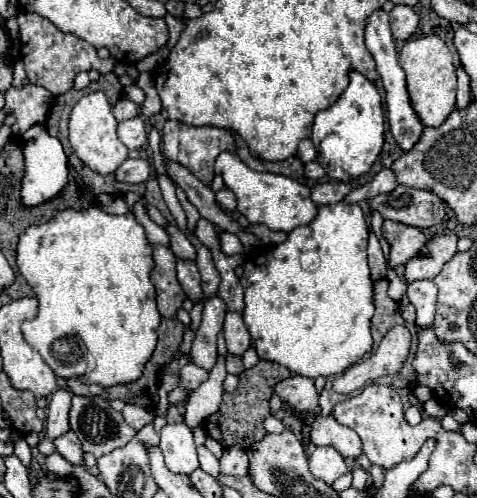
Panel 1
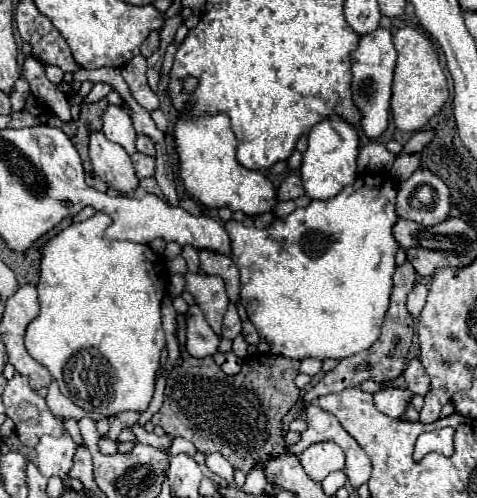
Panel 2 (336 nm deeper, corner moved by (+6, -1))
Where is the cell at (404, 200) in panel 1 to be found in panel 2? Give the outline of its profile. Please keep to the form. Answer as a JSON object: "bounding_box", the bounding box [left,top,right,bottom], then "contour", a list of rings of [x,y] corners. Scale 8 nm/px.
{"bounding_box":[396,167,450,225],"contour":[[[420,167],[412,173],[410,179],[400,183],[396,213],[398,217],[408,217],[410,221],[416,221],[420,225],[432,225],[432,217],[436,217],[436,225],[438,225],[450,215],[450,189],[438,175]]]}

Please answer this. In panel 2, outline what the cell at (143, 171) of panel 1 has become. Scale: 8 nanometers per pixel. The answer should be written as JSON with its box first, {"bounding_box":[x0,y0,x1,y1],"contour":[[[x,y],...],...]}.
{"bounding_box":[132,153,154,179],"contour":[[[134,153],[134,155],[132,155],[132,163],[134,163],[136,175],[138,175],[140,179],[154,175],[154,159],[152,159],[152,157],[148,157],[148,155],[144,155],[144,153]]]}

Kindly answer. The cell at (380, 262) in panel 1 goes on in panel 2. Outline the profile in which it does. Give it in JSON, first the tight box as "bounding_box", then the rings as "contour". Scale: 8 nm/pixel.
{"bounding_box":[300,117,358,199],"contour":[[[326,117],[312,127],[308,135],[308,149],[302,157],[300,177],[310,199],[330,199],[342,187],[356,179],[356,157],[358,157],[358,133],[342,117]]]}

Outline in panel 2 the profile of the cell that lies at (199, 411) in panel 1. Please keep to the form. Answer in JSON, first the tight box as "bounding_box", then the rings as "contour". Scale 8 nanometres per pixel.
{"bounding_box":[168,437,196,457],"contour":[[[176,437],[168,453],[170,453],[172,457],[174,457],[174,455],[178,455],[178,453],[186,453],[186,455],[190,455],[190,457],[192,457],[192,455],[196,453],[196,447],[194,447],[190,441],[186,441],[186,439],[182,439],[182,437]]]}

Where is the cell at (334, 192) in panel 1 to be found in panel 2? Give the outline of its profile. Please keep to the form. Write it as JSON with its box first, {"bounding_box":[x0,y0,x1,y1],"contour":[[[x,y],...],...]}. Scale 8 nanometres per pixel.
{"bounding_box":[278,173,304,201],"contour":[[[290,173],[278,187],[278,201],[290,201],[304,195],[304,187],[298,173]]]}

